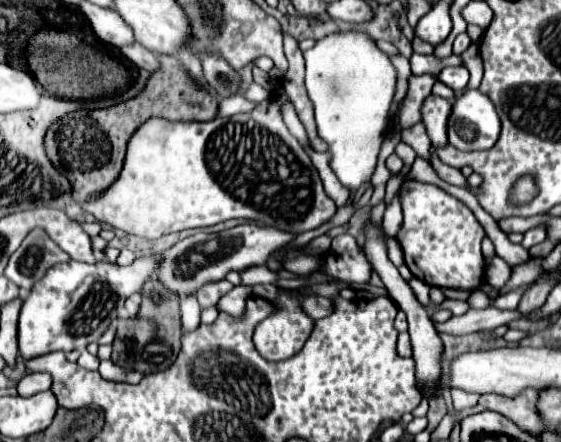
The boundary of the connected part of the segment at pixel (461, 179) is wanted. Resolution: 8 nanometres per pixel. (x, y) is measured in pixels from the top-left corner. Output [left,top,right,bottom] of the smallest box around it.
[430,146,477,194]

